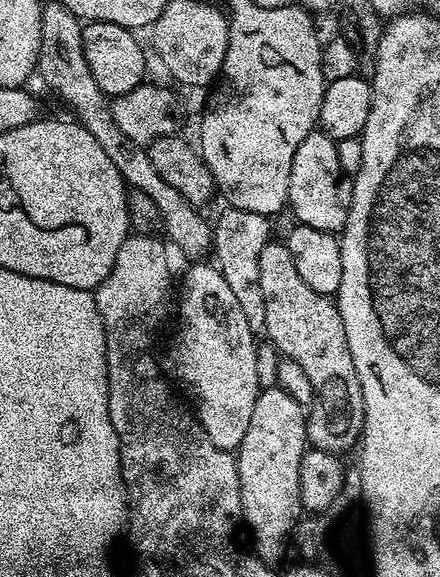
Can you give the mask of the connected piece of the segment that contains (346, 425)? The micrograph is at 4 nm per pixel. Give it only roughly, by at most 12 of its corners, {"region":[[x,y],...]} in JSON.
{"region":[[283,240],[261,248],[266,337],[313,384],[308,443],[363,436],[345,324]]}

